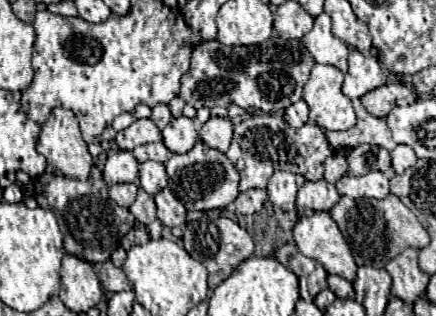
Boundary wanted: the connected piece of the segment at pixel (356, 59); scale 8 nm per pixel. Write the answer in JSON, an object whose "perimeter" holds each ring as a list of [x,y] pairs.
{"perimeter":[[[350,50],[348,72],[342,84],[342,92],[348,98],[362,98],[366,92],[386,84],[388,76],[380,68],[376,56],[364,56],[358,50]]]}

